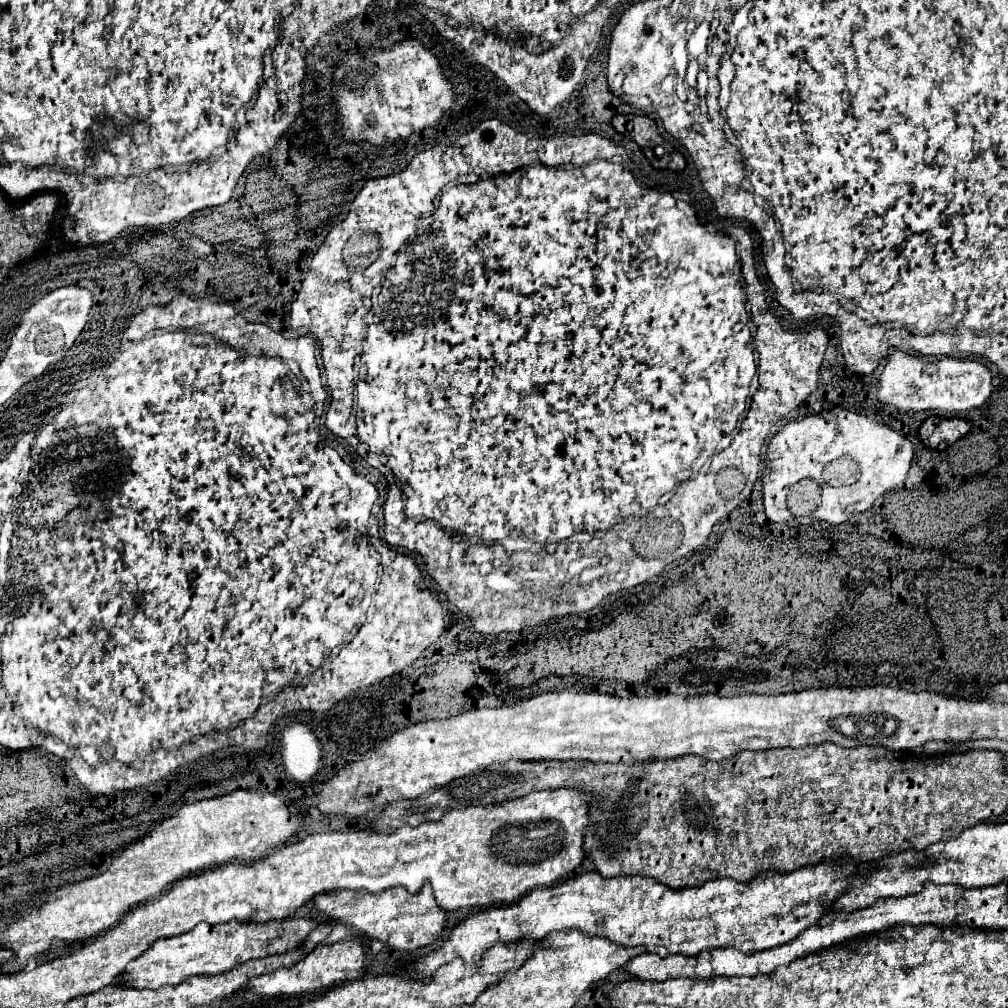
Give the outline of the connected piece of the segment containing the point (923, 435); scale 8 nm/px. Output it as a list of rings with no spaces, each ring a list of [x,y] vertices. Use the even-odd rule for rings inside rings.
[[[931,416],[921,424],[919,438],[921,438],[923,446],[929,450],[945,450],[949,444],[953,444],[961,436],[965,436],[969,432],[969,428],[971,428],[971,424],[961,418],[945,420],[939,416]]]

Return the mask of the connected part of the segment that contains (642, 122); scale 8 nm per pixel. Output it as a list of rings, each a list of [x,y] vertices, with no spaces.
[[[619,114],[611,120],[613,128],[617,132],[627,132],[627,136],[631,140],[635,140],[641,150],[645,152],[645,156],[651,160],[653,158],[653,150],[655,146],[663,144],[663,138],[657,130],[657,124],[653,120],[649,120],[647,116],[631,116],[631,114]]]

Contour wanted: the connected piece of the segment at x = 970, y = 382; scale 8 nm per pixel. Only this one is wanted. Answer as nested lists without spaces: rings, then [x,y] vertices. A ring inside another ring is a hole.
[[[893,350],[877,382],[877,400],[879,404],[891,406],[899,412],[919,412],[919,410],[965,412],[979,408],[989,398],[991,388],[993,388],[991,372],[981,362],[957,360],[957,358],[923,360]]]

